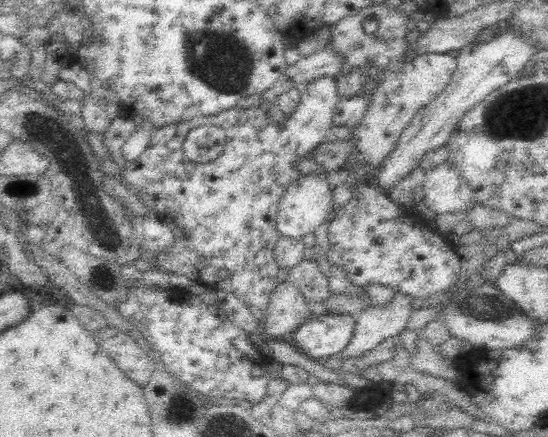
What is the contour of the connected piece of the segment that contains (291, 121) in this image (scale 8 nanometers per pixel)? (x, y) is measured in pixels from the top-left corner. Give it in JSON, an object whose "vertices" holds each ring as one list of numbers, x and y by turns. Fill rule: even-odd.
{"vertices":[[321,76,301,87,300,103,289,116,283,117,284,122,281,124,275,122,275,117,267,116,267,112,255,109,252,102,244,103,216,115,155,128,147,149,138,160,133,161,123,157,122,145,137,130,138,120,131,116,124,118,114,111,111,126,103,132,99,145,113,157,113,168,130,193,149,205,173,231,175,242,171,247,171,254,187,254,187,258,155,258,154,262,145,256,143,262,148,267,150,276,163,281,179,282,202,291,216,288,233,293,247,305,256,320,256,327,261,324,267,316,271,292,277,288,282,272,274,260,274,248,281,235,275,227,278,205,289,184,301,175,296,168,296,161,309,157,315,148,326,141,327,132,334,126,333,109,340,100,336,77],[203,124,213,124,222,129,222,154,210,162,193,163,185,157,184,140,193,128]]}

